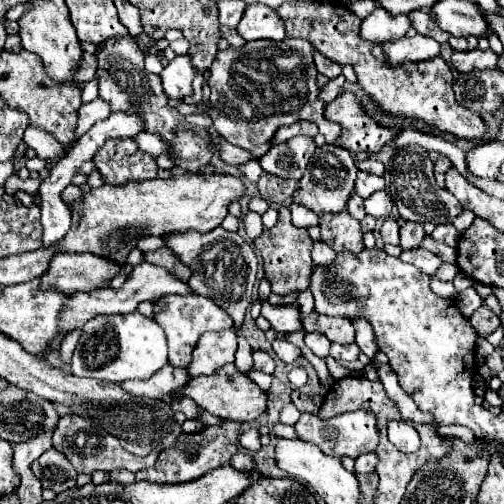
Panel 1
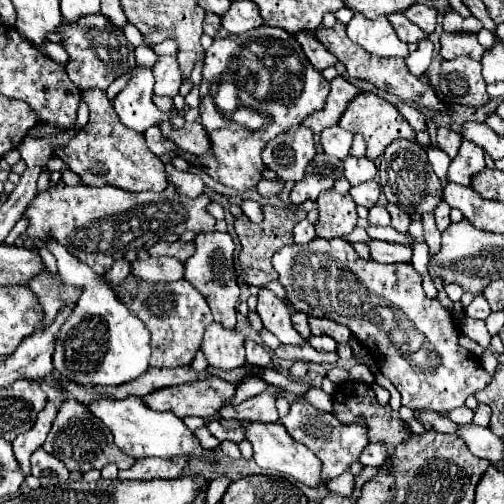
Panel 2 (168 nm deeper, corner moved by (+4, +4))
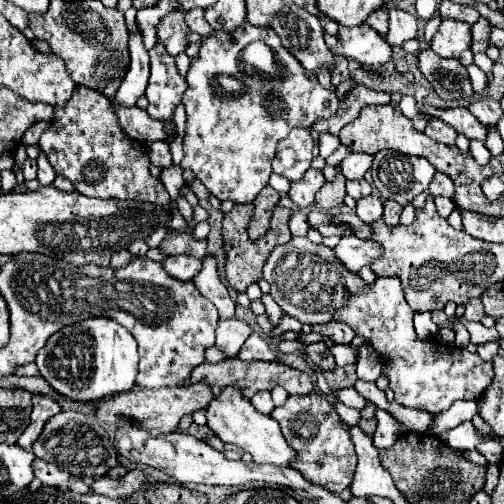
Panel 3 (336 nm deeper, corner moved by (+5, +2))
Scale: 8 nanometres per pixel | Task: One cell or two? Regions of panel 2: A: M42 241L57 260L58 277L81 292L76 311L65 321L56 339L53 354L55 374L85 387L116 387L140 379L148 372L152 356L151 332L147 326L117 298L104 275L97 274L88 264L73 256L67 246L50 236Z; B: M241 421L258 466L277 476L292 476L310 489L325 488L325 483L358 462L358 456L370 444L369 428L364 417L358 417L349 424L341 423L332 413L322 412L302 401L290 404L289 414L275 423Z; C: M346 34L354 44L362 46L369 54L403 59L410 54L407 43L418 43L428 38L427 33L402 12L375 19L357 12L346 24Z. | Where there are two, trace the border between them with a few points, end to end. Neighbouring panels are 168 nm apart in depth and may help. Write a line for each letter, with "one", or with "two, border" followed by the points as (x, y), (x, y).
A: one
B: two, border (279, 421), (292, 437), (303, 443), (320, 460), (322, 464), (320, 476), (324, 483)
C: two, border (387, 15), (386, 17), (392, 29), (406, 43)

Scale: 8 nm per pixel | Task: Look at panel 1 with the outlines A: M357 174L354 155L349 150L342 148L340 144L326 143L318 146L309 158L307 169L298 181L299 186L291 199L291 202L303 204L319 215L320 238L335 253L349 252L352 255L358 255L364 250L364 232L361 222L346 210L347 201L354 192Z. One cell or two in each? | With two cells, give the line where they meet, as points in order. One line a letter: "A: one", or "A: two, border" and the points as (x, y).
A: two, border (345, 209), (335, 214), (324, 212), (319, 215)

